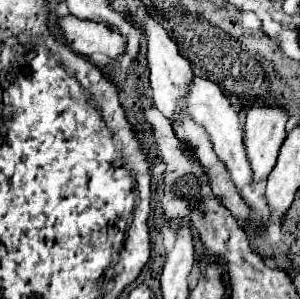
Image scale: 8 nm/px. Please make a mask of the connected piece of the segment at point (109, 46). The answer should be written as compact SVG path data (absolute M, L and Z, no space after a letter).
M63 16L59 18L59 28L63 30L65 42L71 46L71 50L91 56L95 52L101 52L113 60L121 58L125 52L127 40L105 26L103 22L91 22L91 20L81 20L75 16Z

